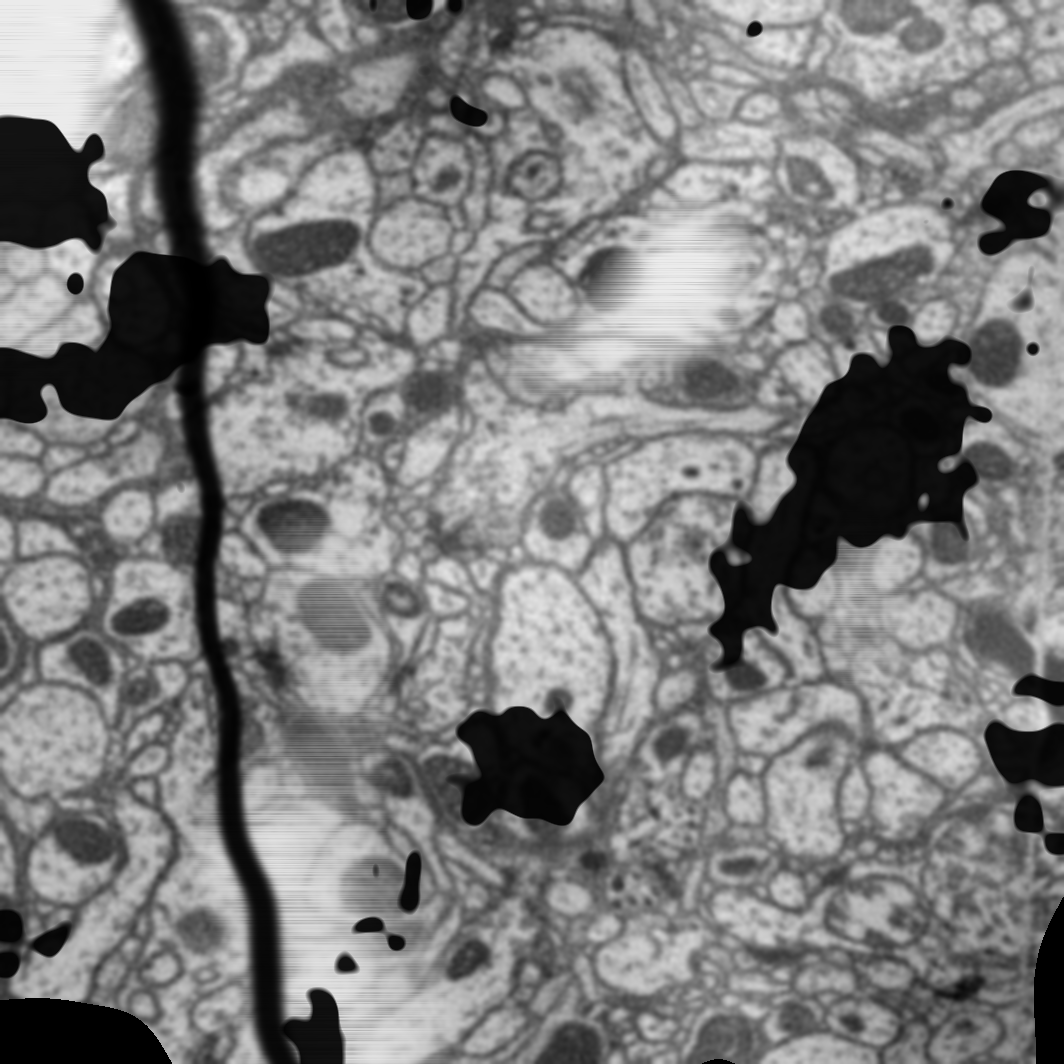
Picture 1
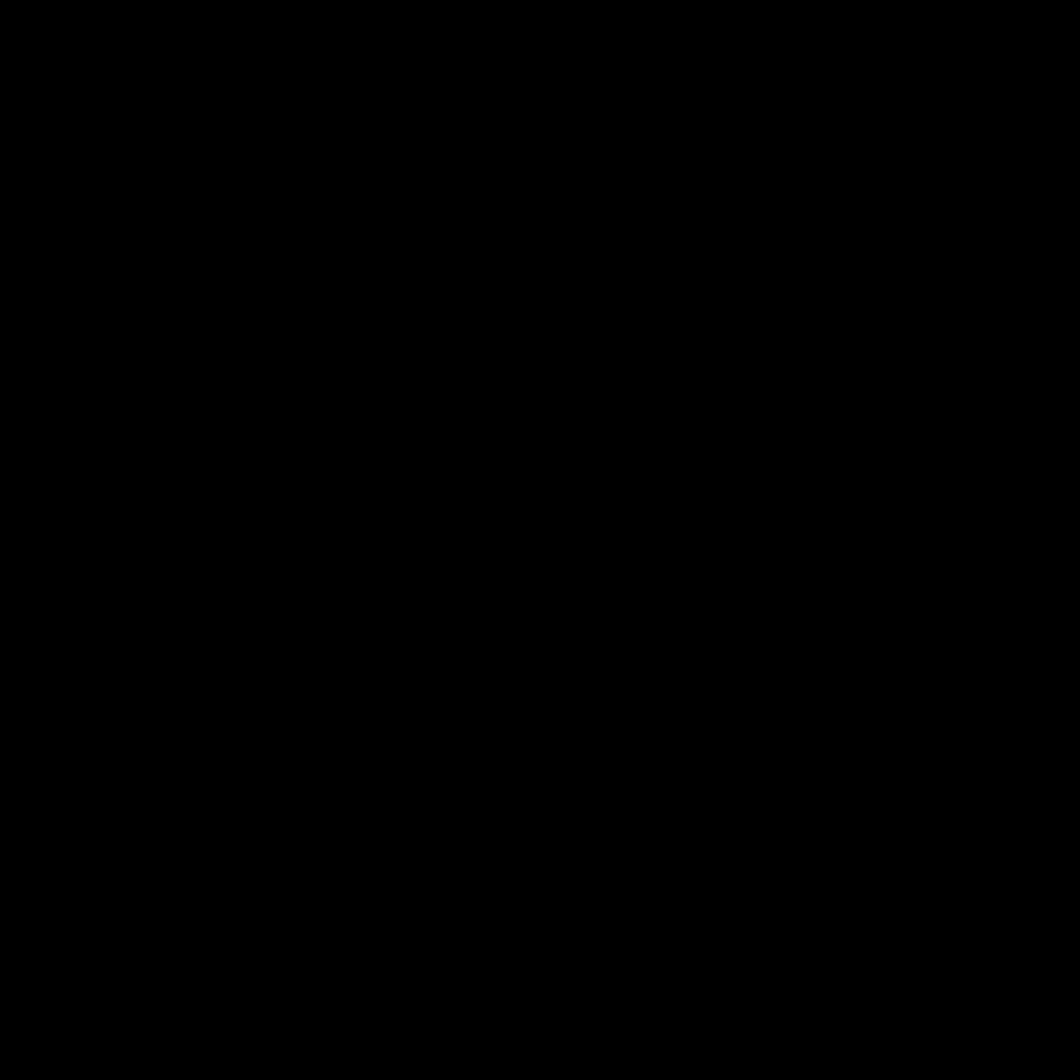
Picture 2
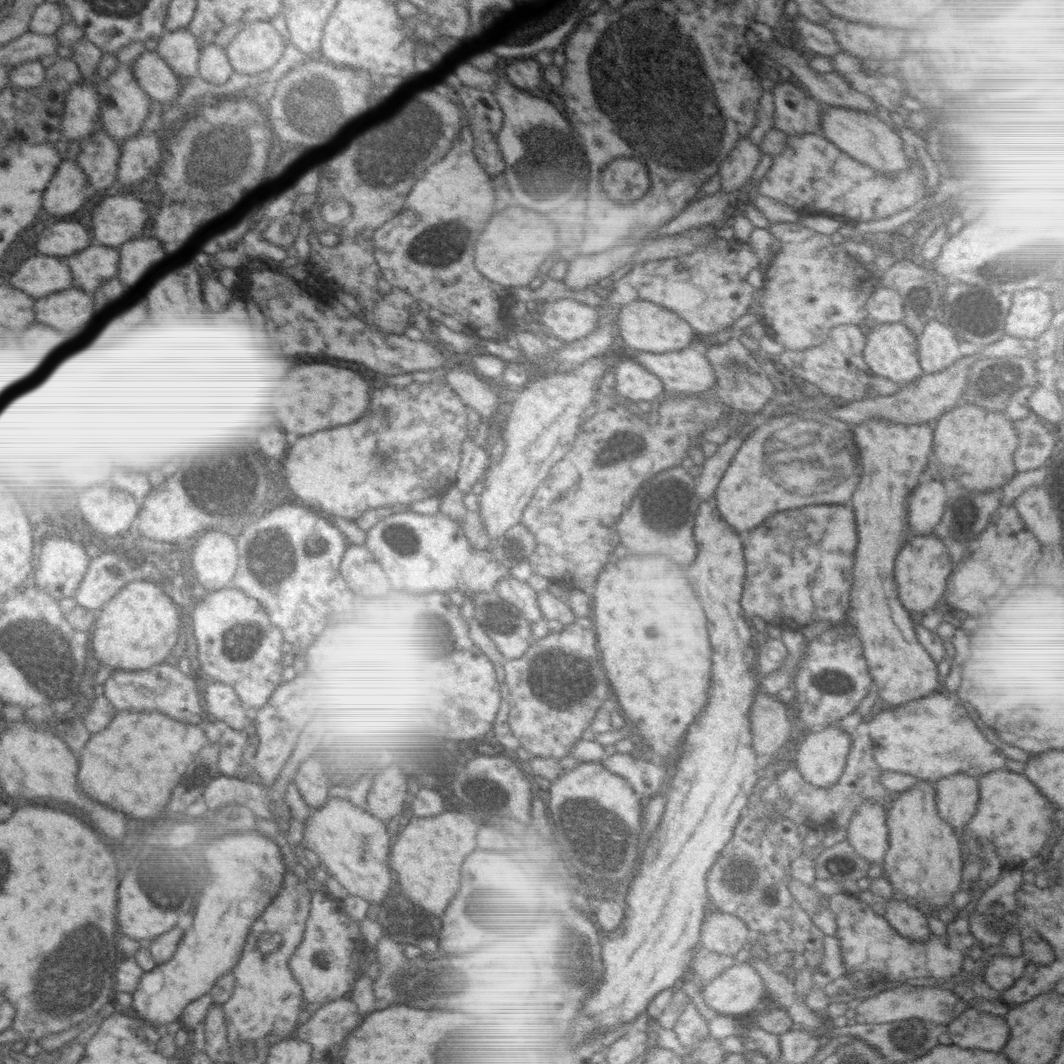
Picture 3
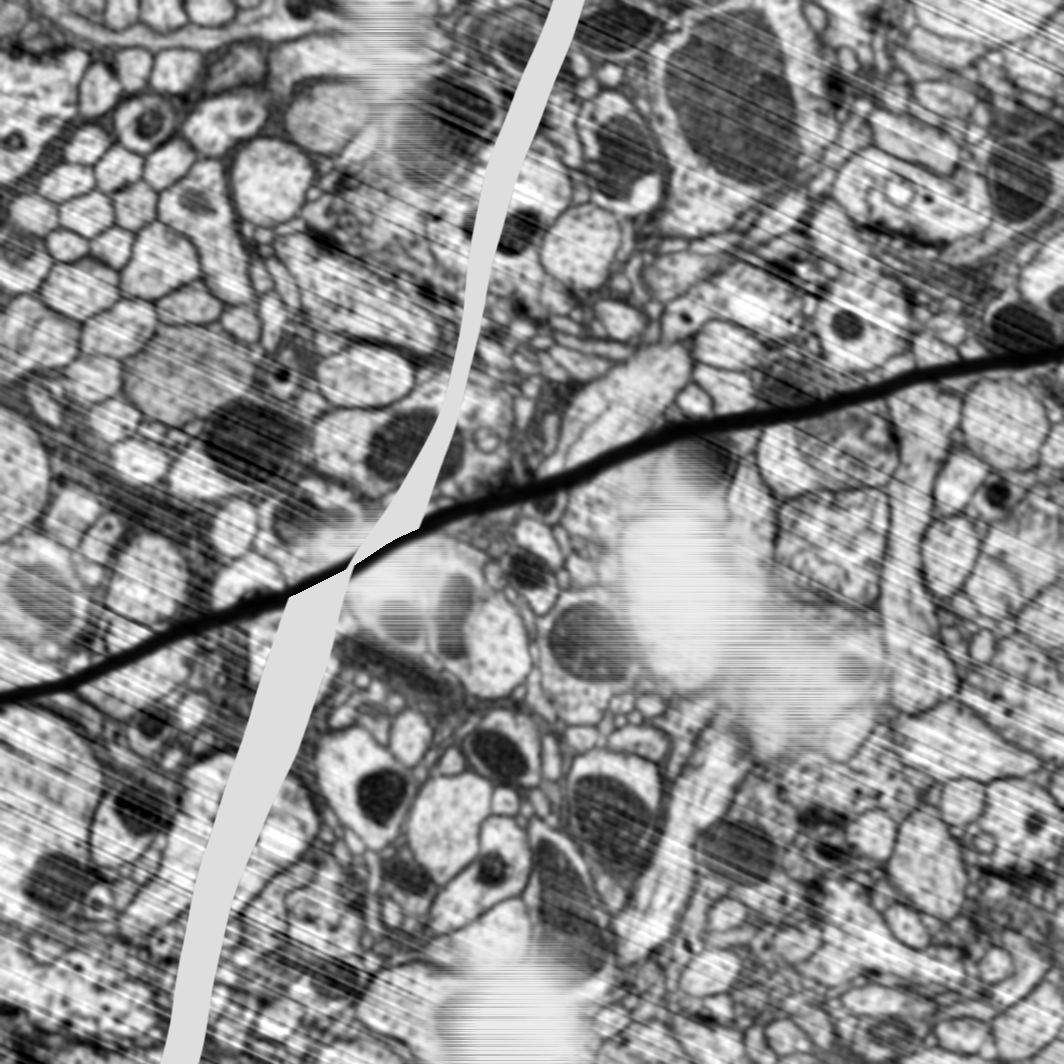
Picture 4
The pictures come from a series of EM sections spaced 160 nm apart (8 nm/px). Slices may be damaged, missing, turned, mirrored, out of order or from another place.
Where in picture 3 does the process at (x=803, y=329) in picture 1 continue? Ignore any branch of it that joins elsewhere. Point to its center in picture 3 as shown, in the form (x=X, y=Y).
(x=885, y=305)

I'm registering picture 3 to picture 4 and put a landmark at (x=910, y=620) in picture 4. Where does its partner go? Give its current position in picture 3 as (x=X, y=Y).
(x=884, y=626)

